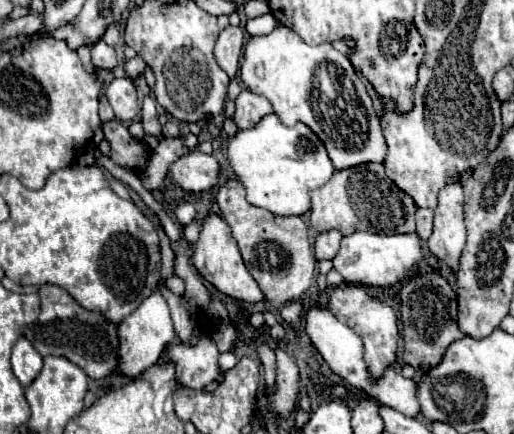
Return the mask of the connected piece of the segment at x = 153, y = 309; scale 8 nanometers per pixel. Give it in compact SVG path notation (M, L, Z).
M153 292L149 298L145 298L139 308L127 316L121 324L119 324L119 374L123 378L137 378L139 374L143 374L149 366L153 366L165 344L171 342L175 336L175 328L173 328L173 320L167 308L165 298L159 292Z

